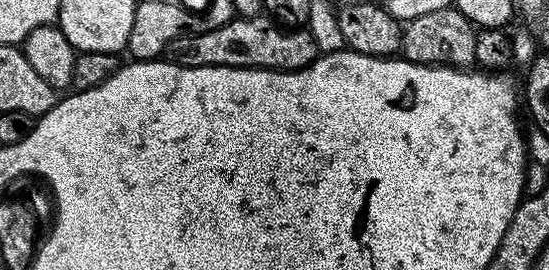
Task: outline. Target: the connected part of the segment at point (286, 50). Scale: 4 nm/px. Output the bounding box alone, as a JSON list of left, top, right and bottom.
[164,16,319,70]

